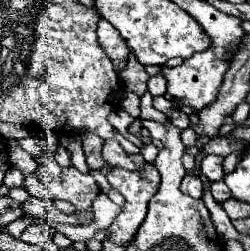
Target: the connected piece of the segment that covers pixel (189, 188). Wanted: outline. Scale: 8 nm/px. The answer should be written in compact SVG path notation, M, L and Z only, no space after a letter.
M186 174L186 176L182 178L182 186L180 186L180 190L182 190L184 194L192 196L192 198L200 198L204 186L202 186L202 180L200 180L198 176L190 176L190 174Z

